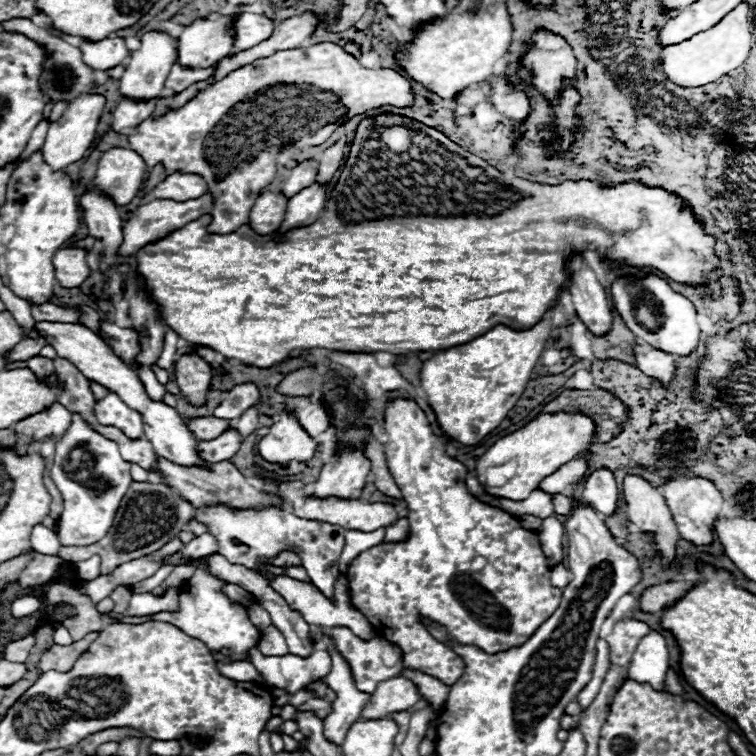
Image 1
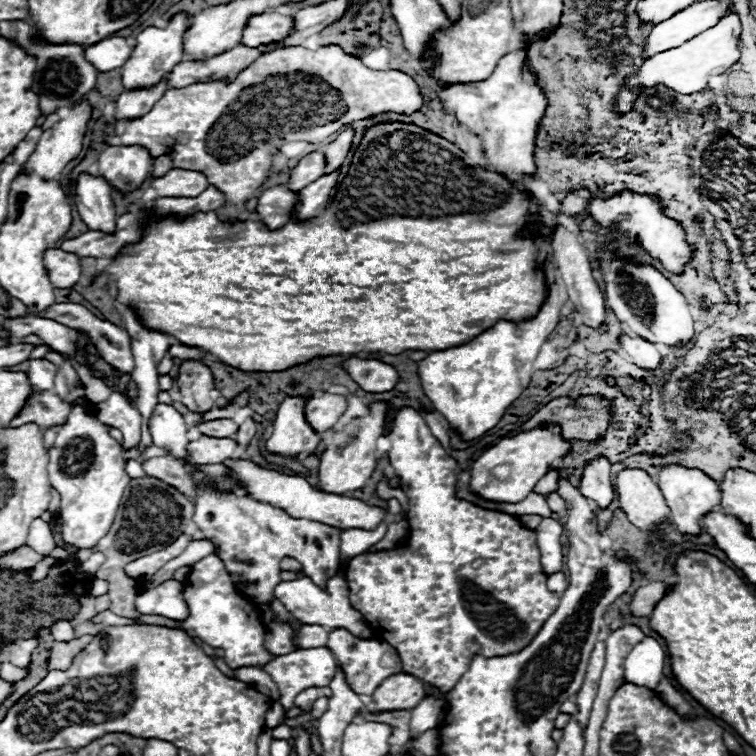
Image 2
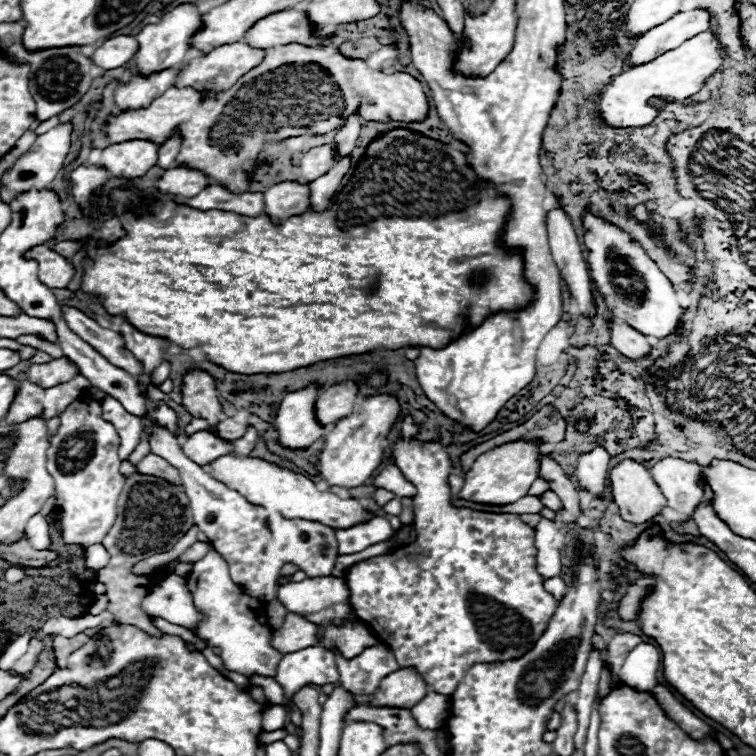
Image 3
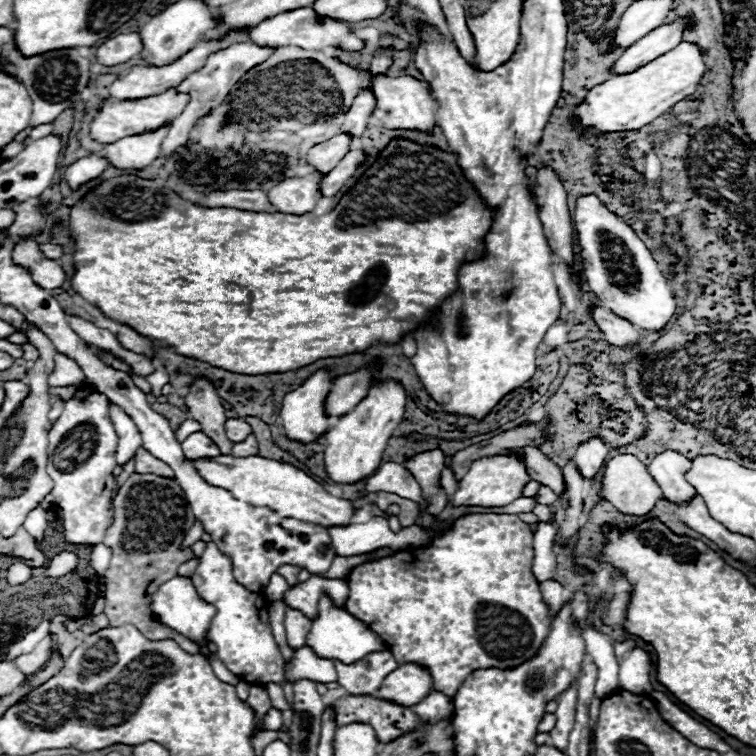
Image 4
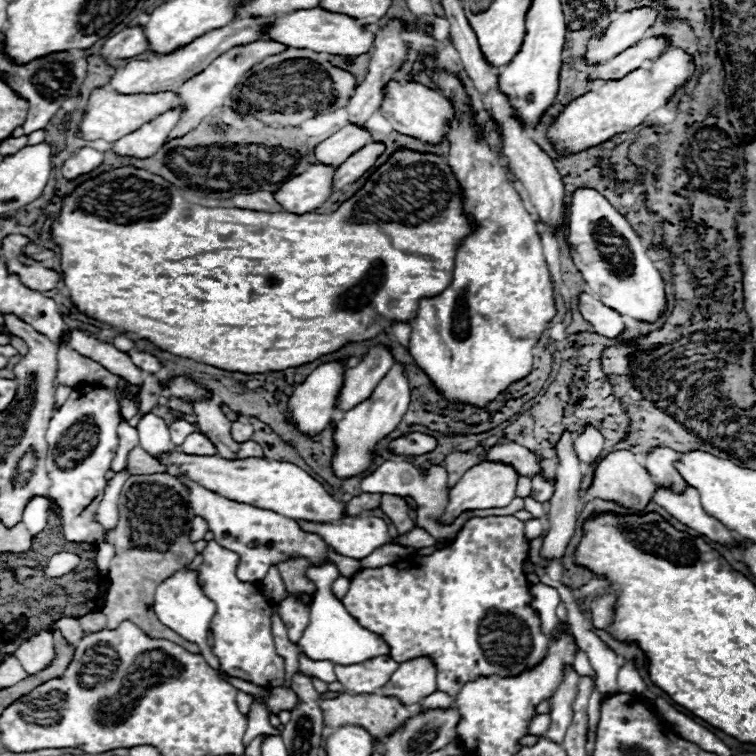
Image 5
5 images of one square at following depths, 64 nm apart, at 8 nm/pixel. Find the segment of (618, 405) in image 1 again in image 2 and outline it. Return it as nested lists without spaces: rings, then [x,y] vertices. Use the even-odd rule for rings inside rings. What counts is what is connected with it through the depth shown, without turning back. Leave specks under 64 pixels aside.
[[[562,396],[548,402],[526,424],[508,432],[506,436],[516,436],[520,432],[540,428],[542,424],[560,424],[564,438],[572,436],[578,440],[598,440],[608,426],[608,404],[602,402],[600,396],[588,396],[580,398],[572,408]]]

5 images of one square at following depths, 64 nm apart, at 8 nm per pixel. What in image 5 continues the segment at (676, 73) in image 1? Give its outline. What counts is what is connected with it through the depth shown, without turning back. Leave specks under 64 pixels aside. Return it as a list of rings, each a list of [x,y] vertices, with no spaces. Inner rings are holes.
[[[672,48],[652,64],[652,70],[638,68],[620,80],[604,82],[600,90],[588,92],[572,100],[548,126],[546,136],[554,144],[558,154],[578,154],[586,148],[598,146],[610,140],[614,134],[624,132],[626,128],[640,126],[646,120],[646,116],[658,106],[666,104],[674,88],[684,80],[688,80],[692,74],[694,74],[692,58],[684,50]]]

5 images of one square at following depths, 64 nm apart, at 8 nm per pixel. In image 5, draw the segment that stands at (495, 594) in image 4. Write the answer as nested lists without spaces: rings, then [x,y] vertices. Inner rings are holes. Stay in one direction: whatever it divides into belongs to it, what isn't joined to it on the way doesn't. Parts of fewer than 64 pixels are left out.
[[[514,516],[472,518],[458,532],[456,540],[432,556],[408,556],[400,564],[356,572],[342,602],[362,628],[376,632],[390,646],[390,656],[396,662],[430,656],[438,670],[438,690],[456,696],[468,680],[490,674],[520,676],[546,656],[550,636],[540,634],[538,616],[526,606],[530,594],[522,562],[528,556],[528,548],[522,520]]]

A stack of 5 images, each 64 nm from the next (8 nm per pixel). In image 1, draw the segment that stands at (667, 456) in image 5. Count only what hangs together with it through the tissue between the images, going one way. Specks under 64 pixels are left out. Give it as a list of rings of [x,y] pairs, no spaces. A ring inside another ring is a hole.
[[[672,476],[662,484],[662,494],[666,498],[666,504],[674,516],[674,522],[678,524],[676,530],[684,540],[690,540],[694,544],[710,544],[712,542],[712,522],[720,514],[724,498],[720,490],[714,486],[714,482],[706,478],[686,478],[686,476]]]

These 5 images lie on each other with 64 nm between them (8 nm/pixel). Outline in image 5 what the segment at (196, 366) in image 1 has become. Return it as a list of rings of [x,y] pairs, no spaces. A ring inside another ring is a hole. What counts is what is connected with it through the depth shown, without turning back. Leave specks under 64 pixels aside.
[[[216,400],[194,402],[194,420],[198,422],[200,430],[214,442],[222,458],[236,460],[240,444],[232,438],[232,422],[222,414]]]

